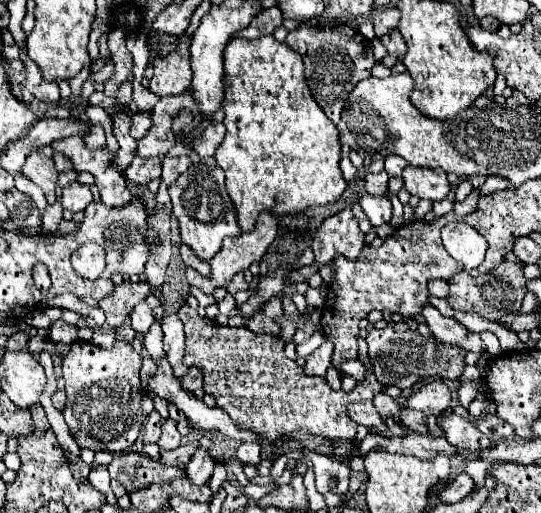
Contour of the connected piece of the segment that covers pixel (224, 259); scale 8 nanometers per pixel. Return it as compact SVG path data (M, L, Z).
M265 210L263 216L261 216L261 224L255 226L253 232L243 232L241 236L225 238L225 240L223 240L221 250L209 260L209 264L211 264L211 276L209 276L209 278L201 276L201 274L195 272L193 268L187 268L187 282L193 284L193 286L197 286L197 288L201 288L205 294L211 294L211 292L213 292L215 288L219 288L219 286L225 286L237 272L247 270L247 268L251 266L251 262L257 262L257 260L263 258L263 254L267 252L269 244L271 244L271 242L275 240L275 236L277 236L277 228L279 228L277 220L279 220L279 218L277 218L271 210Z

